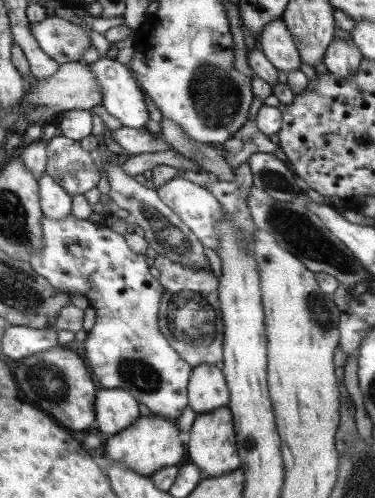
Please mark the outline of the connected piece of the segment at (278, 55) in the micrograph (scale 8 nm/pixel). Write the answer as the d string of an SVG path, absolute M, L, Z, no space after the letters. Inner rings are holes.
M283 20L269 22L261 30L260 37L263 54L281 72L289 75L300 70L301 52L294 42L294 36Z

